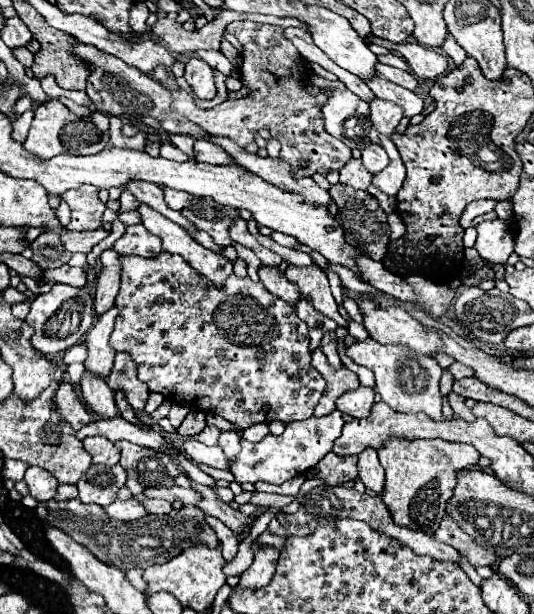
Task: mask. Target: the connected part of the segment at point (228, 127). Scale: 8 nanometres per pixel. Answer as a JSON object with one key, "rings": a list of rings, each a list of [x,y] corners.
{"rings":[[[231,22],[225,28],[227,34],[233,34],[243,50],[241,50],[241,84],[245,88],[249,88],[249,94],[243,96],[241,100],[227,100],[211,110],[201,110],[195,106],[193,98],[185,92],[185,90],[173,90],[173,110],[181,116],[185,116],[187,120],[195,122],[197,126],[201,126],[205,132],[213,134],[213,136],[225,136],[233,142],[237,142],[241,148],[247,146],[249,142],[255,140],[257,132],[261,128],[269,128],[271,136],[277,138],[281,142],[281,160],[291,164],[291,174],[297,178],[303,176],[313,176],[315,172],[327,176],[333,170],[341,170],[349,160],[351,160],[351,150],[337,138],[333,138],[327,130],[325,130],[325,122],[321,120],[321,108],[325,106],[325,100],[329,98],[325,92],[319,92],[317,96],[311,96],[305,88],[307,88],[307,80],[309,80],[309,68],[307,62],[301,58],[301,54],[293,48],[293,44],[283,36],[283,30],[279,26],[269,26],[269,24],[257,24],[257,22]]]}

